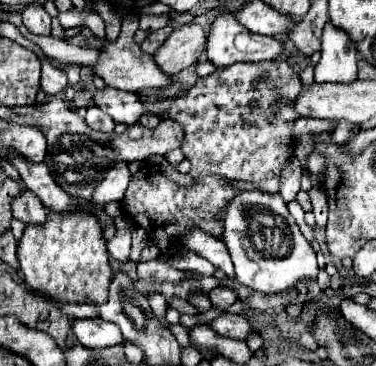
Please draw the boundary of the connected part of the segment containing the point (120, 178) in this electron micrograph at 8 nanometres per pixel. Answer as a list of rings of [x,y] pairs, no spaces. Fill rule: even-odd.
[[[116,164],[108,174],[106,178],[98,184],[98,188],[94,190],[92,194],[92,200],[98,204],[106,204],[106,202],[120,202],[126,188],[128,188],[128,182],[130,182],[130,170],[128,170],[128,164]]]

